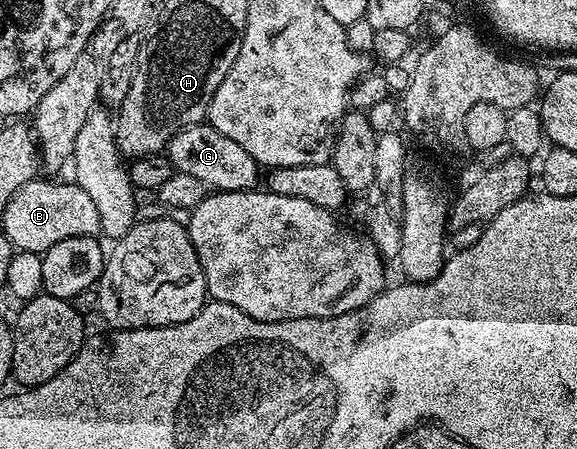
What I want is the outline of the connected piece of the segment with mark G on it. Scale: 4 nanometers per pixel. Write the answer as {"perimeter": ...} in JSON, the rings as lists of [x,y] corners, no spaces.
{"perimeter":[[[200,123],[183,129],[166,147],[166,156],[170,157],[174,172],[193,175],[201,179],[208,187],[225,193],[245,193],[256,188],[261,181],[261,167],[229,135],[221,135],[211,125]]]}

